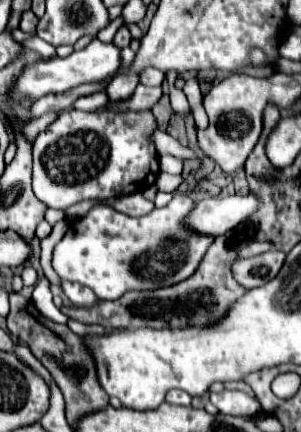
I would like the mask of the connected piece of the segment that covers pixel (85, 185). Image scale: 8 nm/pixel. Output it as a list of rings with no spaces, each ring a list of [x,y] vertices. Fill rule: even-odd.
[[[64,110],[48,130],[40,132],[34,140],[34,178],[32,188],[34,194],[50,208],[70,208],[82,200],[104,200],[114,198],[118,194],[142,192],[152,186],[160,174],[158,152],[152,142],[152,134],[158,128],[156,116],[150,110],[102,110],[102,112],[80,112],[80,110]]]

